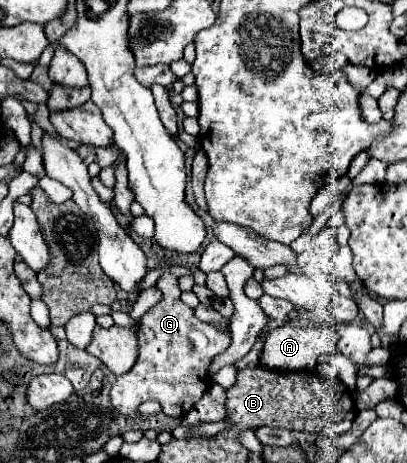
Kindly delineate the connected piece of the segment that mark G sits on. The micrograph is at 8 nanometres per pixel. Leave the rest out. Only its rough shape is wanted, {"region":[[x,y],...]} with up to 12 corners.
{"region":[[172,273],[142,315],[136,365],[110,403],[134,415],[156,399],[182,417],[208,387],[230,335],[196,319]]}

